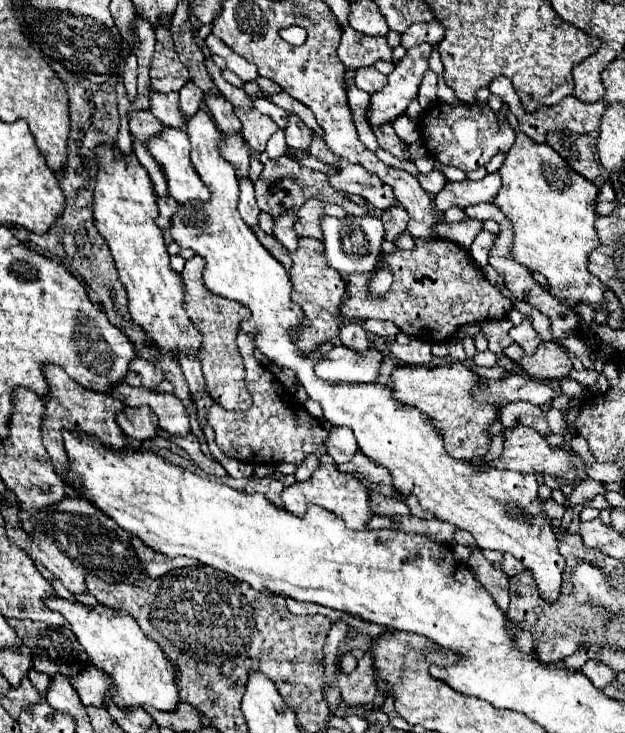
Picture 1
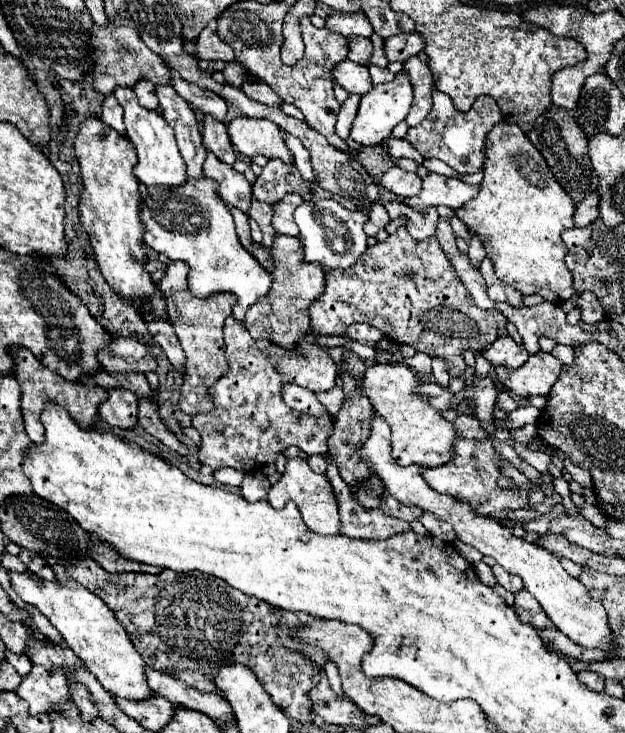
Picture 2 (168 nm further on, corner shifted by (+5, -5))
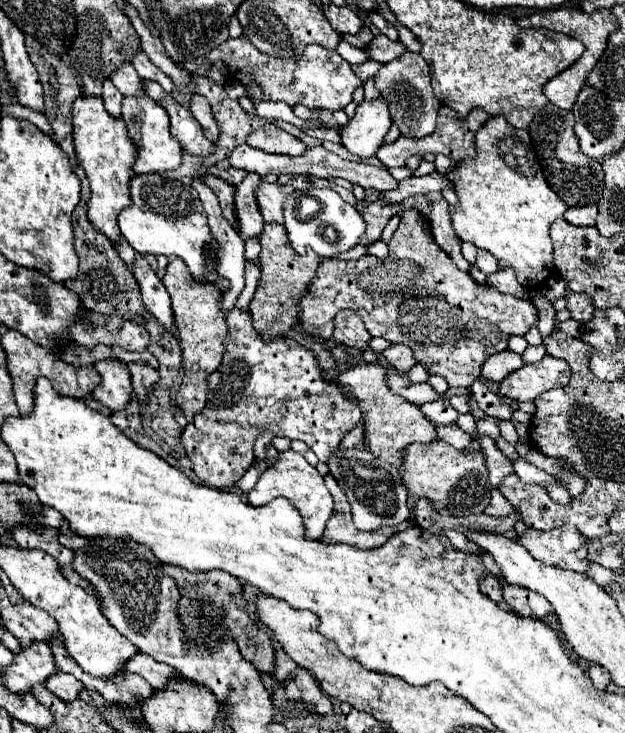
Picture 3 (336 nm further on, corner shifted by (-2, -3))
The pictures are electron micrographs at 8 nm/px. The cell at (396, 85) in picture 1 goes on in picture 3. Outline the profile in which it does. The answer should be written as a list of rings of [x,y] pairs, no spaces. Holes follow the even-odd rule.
[[[380,98],[362,102],[356,114],[348,120],[346,128],[340,132],[342,146],[362,160],[370,158],[376,154],[376,148],[382,146],[382,140],[390,126],[392,122],[388,108],[380,102]]]

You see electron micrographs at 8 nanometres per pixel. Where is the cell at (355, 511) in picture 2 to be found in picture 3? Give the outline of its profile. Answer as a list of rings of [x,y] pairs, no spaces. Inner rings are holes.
[[[324,476],[326,486],[330,490],[330,496],[334,498],[334,512],[332,518],[326,524],[326,530],[320,538],[320,542],[324,544],[348,544],[354,548],[378,548],[382,546],[390,536],[392,536],[392,528],[380,528],[376,532],[362,532],[352,524],[352,514],[348,512],[348,500],[344,500],[344,492],[340,492],[338,484],[332,480],[332,476]]]

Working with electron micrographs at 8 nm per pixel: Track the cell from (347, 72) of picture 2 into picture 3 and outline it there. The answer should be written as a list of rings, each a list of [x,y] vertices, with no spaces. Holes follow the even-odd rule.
[[[240,36],[236,40],[226,40],[224,44],[216,46],[208,56],[212,64],[222,60],[228,76],[232,80],[238,80],[246,86],[246,96],[256,102],[286,102],[288,106],[304,104],[306,108],[326,108],[326,110],[344,110],[344,106],[352,100],[352,92],[356,86],[362,84],[362,80],[352,72],[350,64],[340,58],[338,52],[322,48],[320,44],[306,46],[302,58],[276,58],[264,52],[258,52],[258,48],[252,46],[252,42],[246,36]]]

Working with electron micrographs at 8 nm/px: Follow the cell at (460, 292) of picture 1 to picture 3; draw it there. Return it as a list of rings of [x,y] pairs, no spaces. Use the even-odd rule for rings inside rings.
[[[406,210],[400,216],[400,226],[390,240],[388,250],[388,256],[382,260],[376,256],[362,256],[350,262],[342,262],[336,258],[322,260],[316,276],[308,284],[308,294],[304,294],[304,298],[298,302],[302,328],[314,338],[330,340],[334,314],[338,310],[352,308],[362,316],[366,330],[372,336],[382,336],[392,344],[406,344],[414,352],[416,362],[428,368],[430,374],[442,376],[450,388],[470,388],[472,382],[480,376],[480,368],[488,356],[506,350],[510,336],[524,336],[532,326],[538,324],[538,312],[534,310],[534,304],[530,300],[500,293],[488,285],[476,284],[468,272],[458,270],[452,258],[434,242],[428,218],[424,218],[416,210]],[[436,296],[444,300],[444,316],[440,316],[440,320],[444,320],[444,324],[440,324],[440,328],[444,328],[444,336],[440,336],[440,344],[420,344],[420,340],[408,340],[408,336],[400,332],[400,324],[396,324],[396,320],[400,320],[400,304],[404,304],[404,300],[436,300]]]

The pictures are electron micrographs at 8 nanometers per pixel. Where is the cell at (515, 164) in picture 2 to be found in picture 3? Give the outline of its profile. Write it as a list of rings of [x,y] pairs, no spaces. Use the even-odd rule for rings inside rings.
[[[490,116],[474,142],[476,160],[466,158],[448,174],[458,196],[458,204],[448,208],[452,228],[460,240],[488,250],[502,268],[512,266],[518,282],[534,282],[534,288],[540,288],[548,270],[550,278],[556,272],[548,228],[568,206],[548,188],[526,130],[514,128],[504,116]]]

